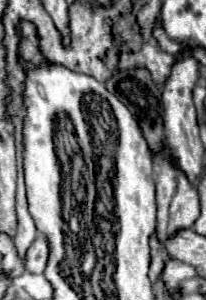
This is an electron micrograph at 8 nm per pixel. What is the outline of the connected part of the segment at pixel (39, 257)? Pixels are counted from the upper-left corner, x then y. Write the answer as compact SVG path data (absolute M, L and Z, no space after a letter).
M37 235L35 243L29 247L27 257L25 257L25 269L29 273L43 273L45 271L45 263L49 261L49 241L45 239L45 235Z

